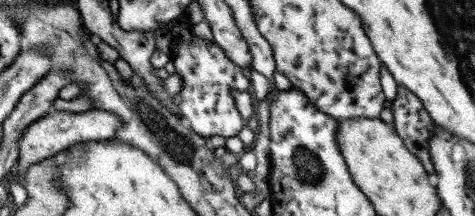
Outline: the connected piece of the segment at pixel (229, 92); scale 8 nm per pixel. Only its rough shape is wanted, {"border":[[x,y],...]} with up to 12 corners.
{"border":[[173,37],[180,115],[205,138],[246,126],[247,71],[217,42]]}

